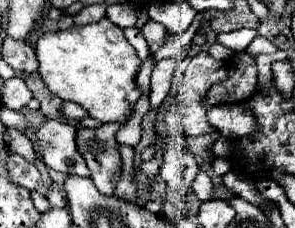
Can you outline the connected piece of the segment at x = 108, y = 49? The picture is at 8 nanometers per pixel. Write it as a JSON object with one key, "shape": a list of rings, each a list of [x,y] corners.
{"shape":[[[107,17],[89,25],[73,25],[65,31],[41,33],[35,55],[39,61],[39,75],[49,91],[63,101],[83,105],[89,115],[101,123],[119,121],[123,125],[129,107],[135,105],[141,95],[135,81],[141,61],[125,39],[123,29],[113,25]]]}

